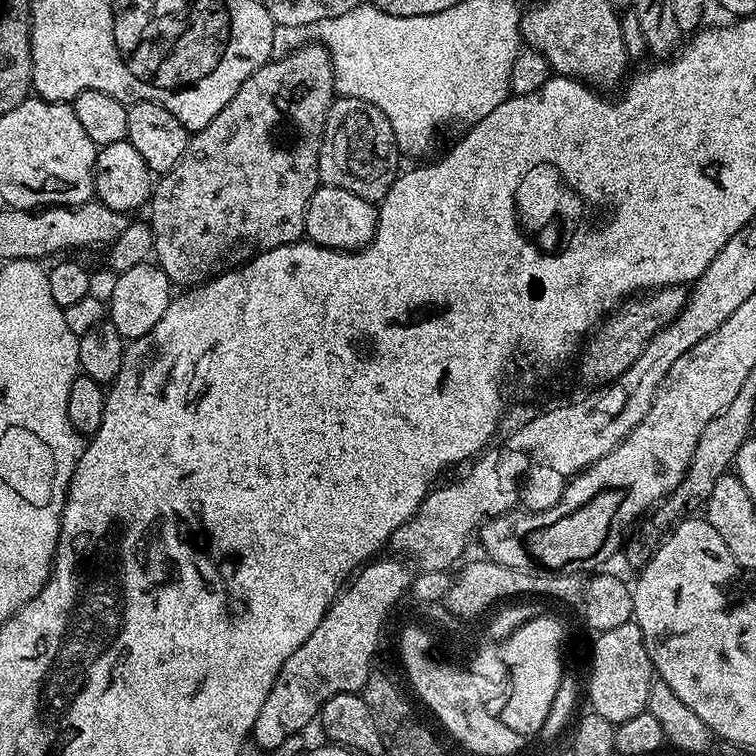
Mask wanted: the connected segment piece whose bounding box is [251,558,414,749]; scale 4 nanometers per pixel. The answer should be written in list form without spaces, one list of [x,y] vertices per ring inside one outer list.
[[[376,558],[365,563],[351,577],[347,587],[333,600],[327,614],[322,618],[322,622],[318,622],[318,630],[314,630],[314,634],[310,634],[310,638],[306,638],[306,642],[302,642],[302,646],[298,646],[298,650],[294,650],[294,654],[290,654],[290,658],[282,666],[270,694],[266,694],[266,703],[262,705],[262,710],[258,713],[258,722],[254,722],[252,727],[251,739],[254,741],[255,747],[276,749],[282,746],[284,741],[292,735],[303,733],[307,729],[307,724],[311,720],[313,723],[319,717],[320,707],[326,702],[330,702],[330,698],[347,692],[359,693],[363,689],[378,656],[376,647],[380,648],[382,644],[380,627],[383,626],[384,619],[388,616],[388,607],[403,592],[407,593],[411,589],[414,579],[413,569],[408,569],[409,565],[403,559],[380,559]]]

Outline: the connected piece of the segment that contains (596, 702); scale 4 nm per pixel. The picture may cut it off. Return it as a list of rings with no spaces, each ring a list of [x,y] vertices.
[[[635,622],[601,632],[595,639],[592,669],[588,672],[588,700],[595,715],[606,718],[615,726],[647,709],[654,669],[644,645],[642,630]]]

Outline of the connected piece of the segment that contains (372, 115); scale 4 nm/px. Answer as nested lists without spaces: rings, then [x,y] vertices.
[[[358,97],[333,99],[324,119],[324,141],[320,143],[318,174],[321,185],[350,190],[358,198],[379,202],[401,171],[402,155],[386,114]]]

